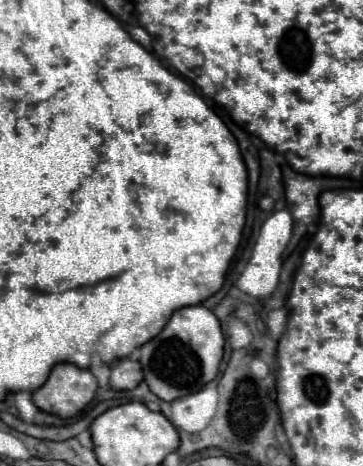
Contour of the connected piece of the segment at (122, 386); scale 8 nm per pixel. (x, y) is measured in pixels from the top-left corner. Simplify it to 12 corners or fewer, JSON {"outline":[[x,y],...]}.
{"outline":[[121,359],[111,369],[109,387],[131,391],[143,381],[137,361]]}

